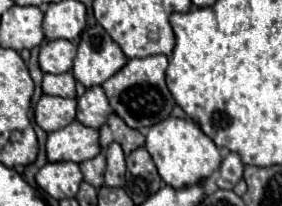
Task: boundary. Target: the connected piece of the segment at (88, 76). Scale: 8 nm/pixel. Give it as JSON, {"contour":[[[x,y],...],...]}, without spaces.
{"contour":[[[92,25],[82,31],[78,55],[74,59],[74,77],[84,87],[102,85],[118,69],[126,65],[126,55],[120,45],[104,31],[102,25]]]}

